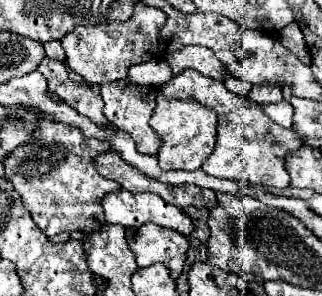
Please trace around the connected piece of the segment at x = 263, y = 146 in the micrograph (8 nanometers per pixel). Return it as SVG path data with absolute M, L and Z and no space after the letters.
M191 68L175 74L169 82L159 86L159 92L167 100L199 100L199 104L217 112L217 144L213 160L207 160L207 164L201 166L207 174L269 188L287 188L291 184L291 176L285 170L285 154L299 148L303 140L291 128L279 128L279 124L267 120L255 102L239 100L239 96L231 94L223 82L211 80Z

